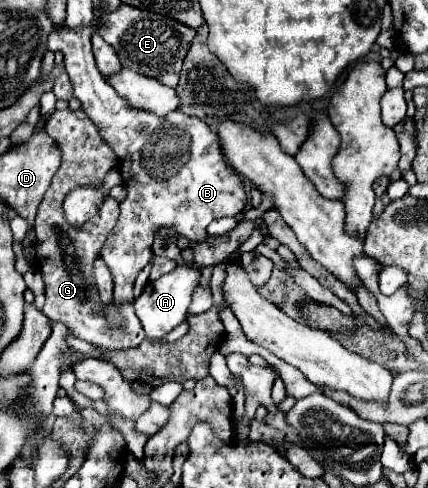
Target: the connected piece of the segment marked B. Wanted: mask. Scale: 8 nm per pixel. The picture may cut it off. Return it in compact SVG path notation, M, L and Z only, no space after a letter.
M53 26L49 34L49 50L63 52L65 72L69 78L75 76L75 98L83 104L83 110L97 126L101 138L121 162L127 196L121 202L121 216L101 250L101 258L113 274L113 300L127 302L127 298L133 300L133 282L139 270L151 260L153 234L159 228L175 228L177 234L201 242L207 238L207 226L215 218L237 216L245 208L247 196L243 192L241 176L237 176L225 162L219 148L219 136L211 132L205 122L179 110L169 112L167 116L157 116L149 110L131 106L115 94L95 66L91 34L91 26Z

